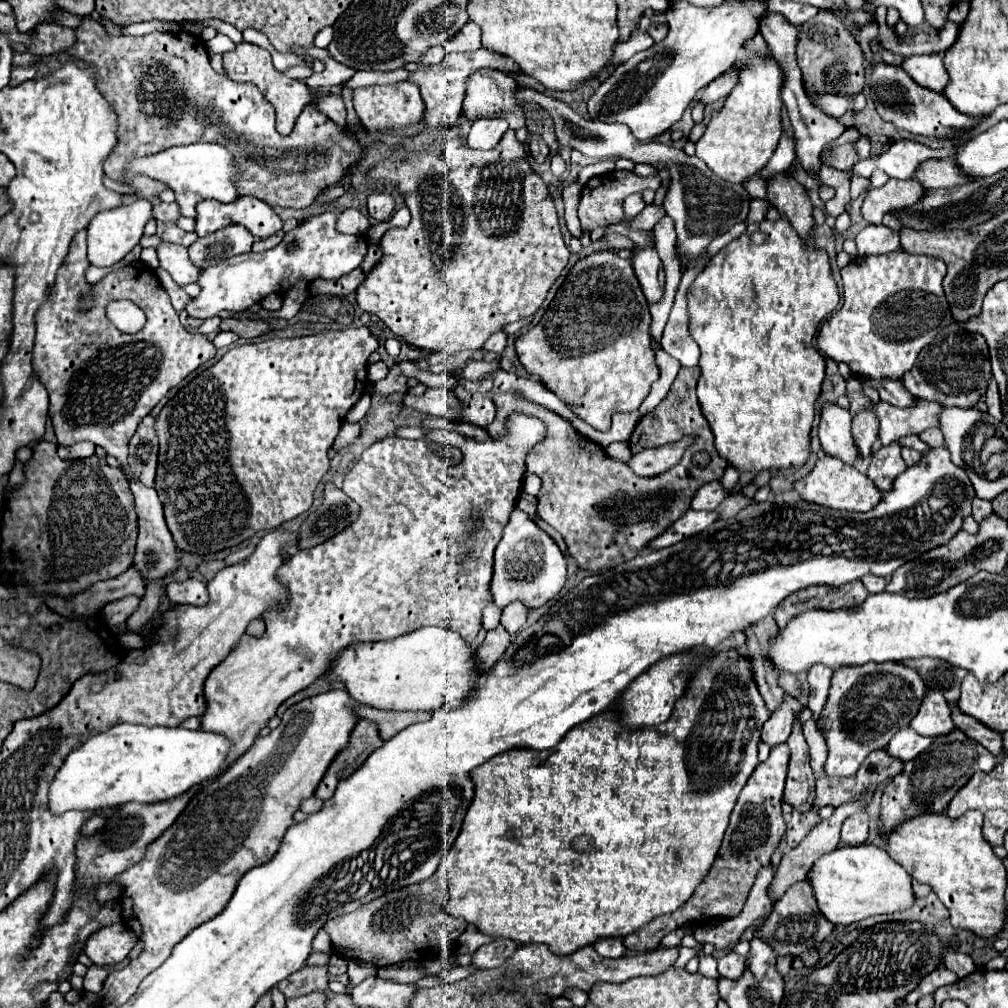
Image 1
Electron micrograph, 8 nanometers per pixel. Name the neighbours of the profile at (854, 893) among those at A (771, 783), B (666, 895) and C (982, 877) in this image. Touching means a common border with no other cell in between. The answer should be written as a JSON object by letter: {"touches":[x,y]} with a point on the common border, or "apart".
{"A":"apart","B":"apart","C":{"touches":[898,863]}}

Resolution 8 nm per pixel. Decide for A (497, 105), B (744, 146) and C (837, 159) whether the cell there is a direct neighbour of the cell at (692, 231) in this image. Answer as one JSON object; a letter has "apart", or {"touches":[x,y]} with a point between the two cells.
{"A":{"touches":[514,94]},"B":{"touches":[714,172]},"C":"apart"}

